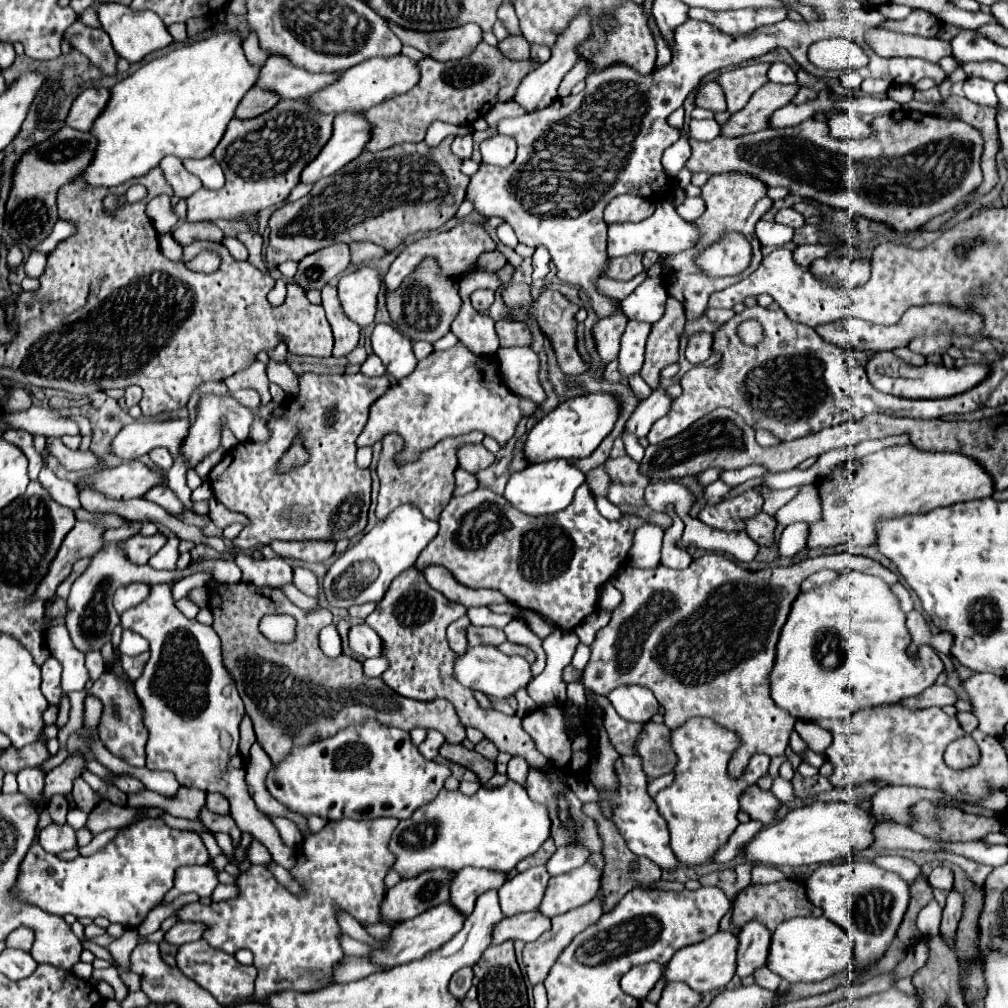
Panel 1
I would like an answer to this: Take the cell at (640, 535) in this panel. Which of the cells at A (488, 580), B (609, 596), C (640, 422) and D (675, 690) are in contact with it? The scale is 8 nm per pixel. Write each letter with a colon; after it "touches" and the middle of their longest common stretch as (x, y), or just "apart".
A: touches (630, 547)
B: apart
C: apart
D: touches (642, 568)

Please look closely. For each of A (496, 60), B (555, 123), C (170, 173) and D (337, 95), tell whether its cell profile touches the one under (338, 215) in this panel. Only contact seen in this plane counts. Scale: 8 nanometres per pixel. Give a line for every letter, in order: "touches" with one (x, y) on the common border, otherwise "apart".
A: touches (394, 145)
B: touches (467, 187)
C: apart
D: apart

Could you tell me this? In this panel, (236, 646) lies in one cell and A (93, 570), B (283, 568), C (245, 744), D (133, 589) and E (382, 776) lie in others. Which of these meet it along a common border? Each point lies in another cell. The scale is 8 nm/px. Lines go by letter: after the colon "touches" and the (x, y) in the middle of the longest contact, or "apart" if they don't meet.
A: touches (228, 582)
B: touches (260, 585)
C: touches (252, 725)
D: apart
E: touches (339, 730)

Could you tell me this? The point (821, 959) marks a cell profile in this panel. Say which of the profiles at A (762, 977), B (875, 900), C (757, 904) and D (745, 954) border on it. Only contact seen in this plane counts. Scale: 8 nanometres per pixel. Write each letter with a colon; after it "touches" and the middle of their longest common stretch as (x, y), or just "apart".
A: touches (775, 973)
B: touches (845, 933)
C: touches (796, 917)
D: touches (767, 948)

